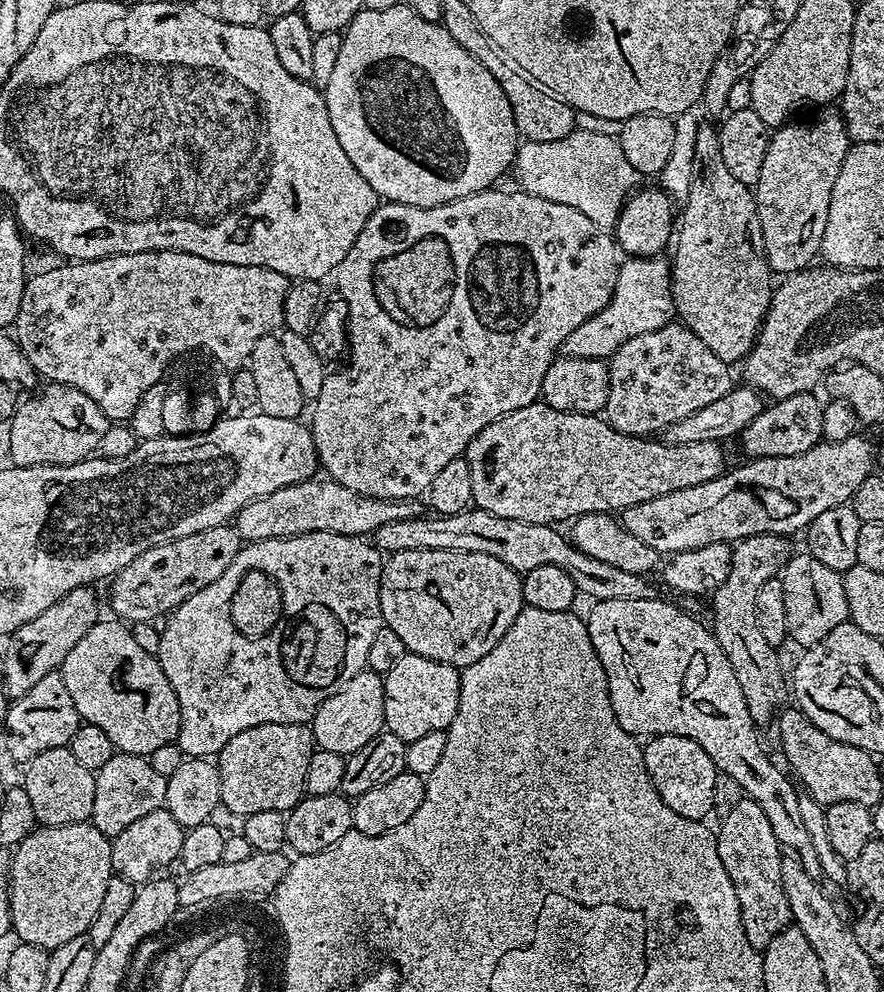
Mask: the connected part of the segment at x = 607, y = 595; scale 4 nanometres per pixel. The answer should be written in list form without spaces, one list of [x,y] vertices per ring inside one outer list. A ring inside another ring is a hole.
[[[470,506],[458,514],[421,514],[398,522],[386,522],[374,533],[374,543],[384,554],[402,550],[458,550],[462,554],[490,554],[490,558],[506,562],[506,566],[521,574],[534,570],[534,566],[559,566],[570,574],[577,593],[581,597],[589,596],[592,602],[657,599],[658,592],[647,575],[630,574],[627,570],[618,570],[618,566],[610,566],[610,562],[582,554],[582,550],[573,546],[567,535],[558,529],[550,524],[518,522],[518,518],[498,518],[498,514]]]

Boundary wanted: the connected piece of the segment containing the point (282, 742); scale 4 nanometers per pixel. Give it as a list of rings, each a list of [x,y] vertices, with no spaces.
[[[263,724],[234,734],[218,757],[220,803],[239,818],[259,814],[262,810],[286,814],[306,795],[306,769],[313,751],[312,729],[308,724]]]

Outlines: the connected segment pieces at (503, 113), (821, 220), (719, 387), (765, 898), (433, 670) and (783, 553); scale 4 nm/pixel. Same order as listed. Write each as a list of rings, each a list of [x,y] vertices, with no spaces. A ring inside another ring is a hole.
[[[403,3],[394,6],[390,10],[370,10],[364,8],[354,17],[347,28],[342,32],[344,41],[342,51],[338,54],[338,66],[334,66],[334,74],[330,74],[330,82],[324,87],[324,101],[330,114],[330,126],[334,126],[334,134],[338,142],[342,142],[342,150],[346,150],[346,158],[354,162],[354,170],[370,182],[370,186],[376,191],[377,196],[393,204],[409,204],[419,208],[433,208],[439,204],[445,204],[458,198],[466,198],[475,192],[487,192],[493,187],[492,184],[504,171],[513,167],[518,147],[518,133],[514,122],[514,110],[510,110],[510,101],[506,94],[502,94],[502,86],[446,30],[440,23],[426,18],[418,18],[414,10],[405,8]]]
[[[820,110],[817,116],[809,120],[800,120],[780,125],[771,133],[766,150],[766,158],[762,162],[762,174],[758,174],[758,182],[754,186],[758,218],[761,220],[762,246],[765,257],[773,273],[791,274],[809,267],[812,259],[820,256],[822,234],[826,234],[826,222],[830,218],[830,194],[834,194],[834,182],[838,178],[838,170],[842,170],[842,162],[850,147],[848,131],[844,125],[844,117],[839,111]]]
[[[680,322],[622,342],[607,361],[608,397],[602,416],[627,436],[663,433],[666,426],[694,414],[734,387],[729,365],[720,361],[702,339]]]
[[[747,798],[740,800],[730,814],[719,817],[720,828],[715,829],[718,858],[734,882],[734,894],[738,894],[738,906],[742,914],[742,930],[746,942],[754,950],[763,953],[784,928],[792,924],[790,902],[786,902],[786,890],[782,890],[782,849],[766,813],[758,802]]]
[[[405,654],[384,678],[384,727],[405,742],[434,730],[447,730],[460,705],[461,669],[446,662]]]
[[[774,534],[747,536],[744,540],[735,541],[730,574],[726,576],[726,582],[722,582],[722,586],[718,586],[718,590],[710,596],[710,631],[718,646],[722,646],[722,654],[726,654],[734,670],[734,678],[738,678],[738,686],[742,686],[746,710],[750,710],[750,718],[758,726],[771,725],[785,707],[784,699],[790,696],[786,668],[780,665],[781,653],[772,648],[766,638],[762,638],[762,630],[758,630],[758,618],[754,618],[754,598],[758,598],[758,590],[762,590],[765,582],[777,579],[790,559],[788,543],[785,537]]]

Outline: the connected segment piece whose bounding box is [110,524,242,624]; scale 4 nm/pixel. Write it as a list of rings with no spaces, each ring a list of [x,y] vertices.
[[[231,525],[184,535],[156,544],[127,564],[111,579],[110,604],[119,619],[127,623],[151,623],[169,615],[186,598],[222,576],[242,547],[240,533]]]

